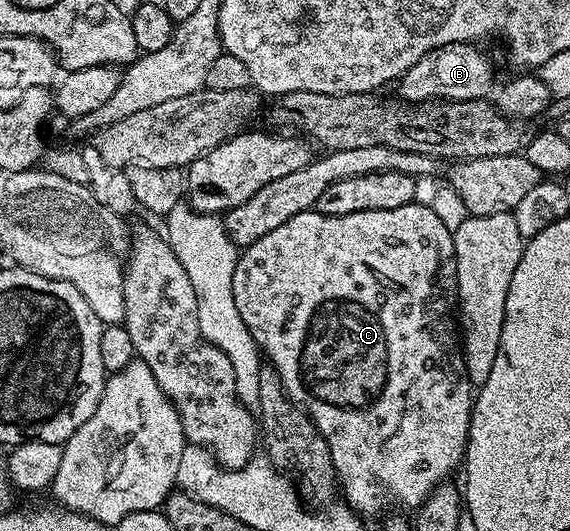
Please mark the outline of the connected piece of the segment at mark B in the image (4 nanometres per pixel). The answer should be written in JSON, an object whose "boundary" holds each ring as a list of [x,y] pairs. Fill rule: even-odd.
{"boundary":[[[463,41],[450,43],[422,55],[414,67],[400,74],[399,96],[409,103],[439,99],[441,101],[469,101],[484,99],[493,92],[492,65],[486,54],[475,44]]]}

